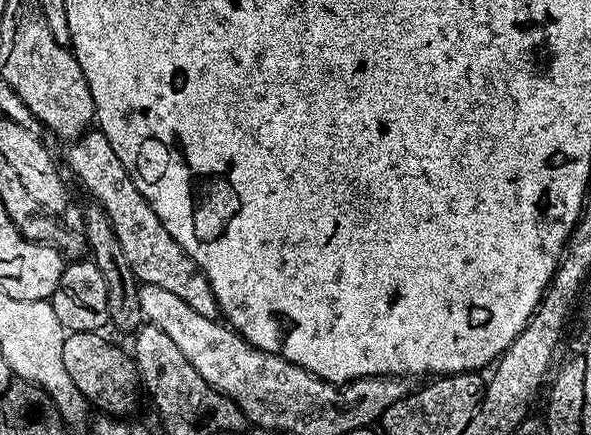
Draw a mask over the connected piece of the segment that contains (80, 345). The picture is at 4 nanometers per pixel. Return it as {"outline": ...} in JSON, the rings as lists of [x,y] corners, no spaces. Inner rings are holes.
{"outline":[[[71,332],[63,342],[63,370],[71,374],[71,382],[79,386],[79,394],[104,415],[125,418],[133,414],[137,404],[139,377],[130,353],[104,340],[95,332]]]}

